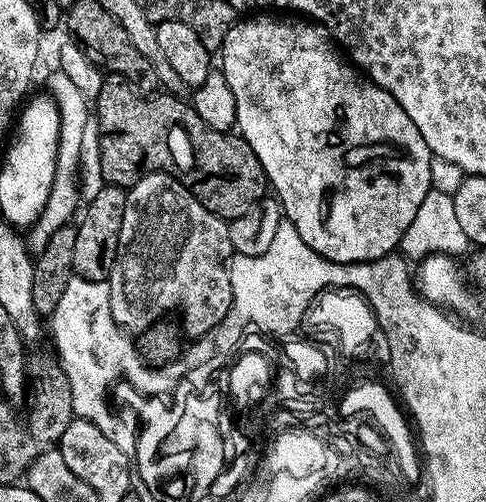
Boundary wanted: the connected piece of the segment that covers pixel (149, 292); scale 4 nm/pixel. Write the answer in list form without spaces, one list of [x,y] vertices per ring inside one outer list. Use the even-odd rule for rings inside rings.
[[[163,171],[145,172],[137,184],[127,189],[128,197],[126,198],[126,206],[122,214],[122,230],[120,231],[120,241],[118,242],[118,250],[116,251],[116,261],[112,267],[112,273],[108,275],[106,283],[110,290],[110,314],[118,327],[124,329],[129,334],[145,332],[156,319],[167,317],[171,313],[168,311],[177,304],[180,307],[178,320],[182,325],[183,335],[185,337],[195,336],[195,338],[201,338],[208,332],[212,332],[222,322],[232,305],[232,287],[230,286],[228,265],[230,263],[230,257],[233,255],[233,250],[232,243],[228,237],[227,223],[210,210],[206,210],[206,206],[202,206],[202,202],[198,202],[191,191],[185,185],[183,188],[175,179],[179,180],[175,175],[165,174]]]

